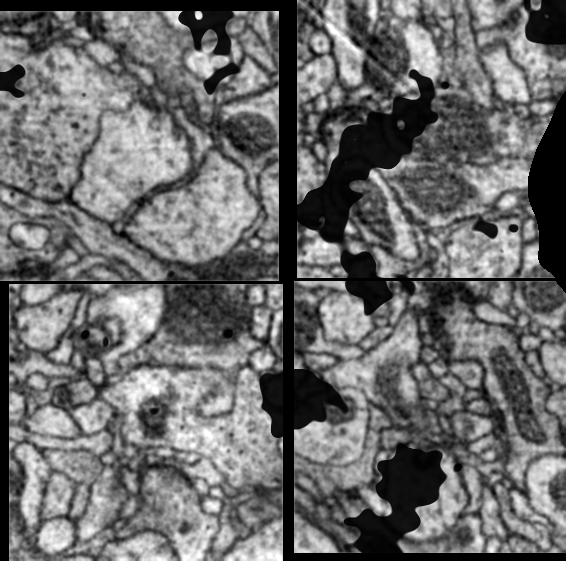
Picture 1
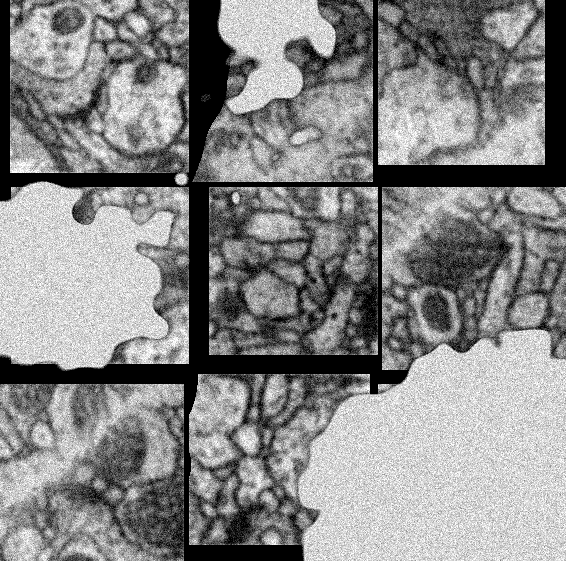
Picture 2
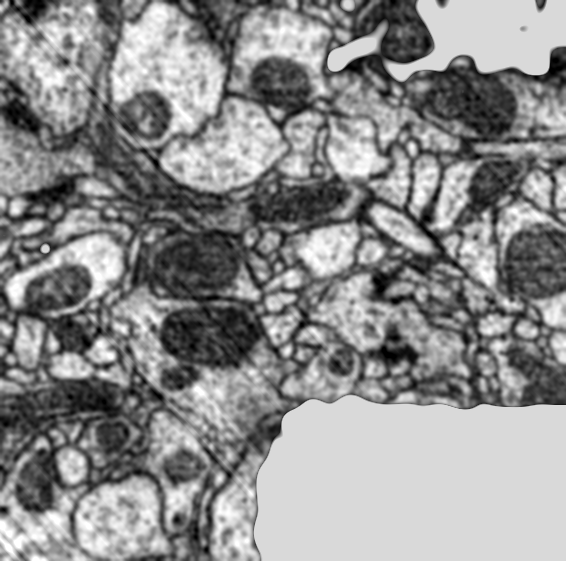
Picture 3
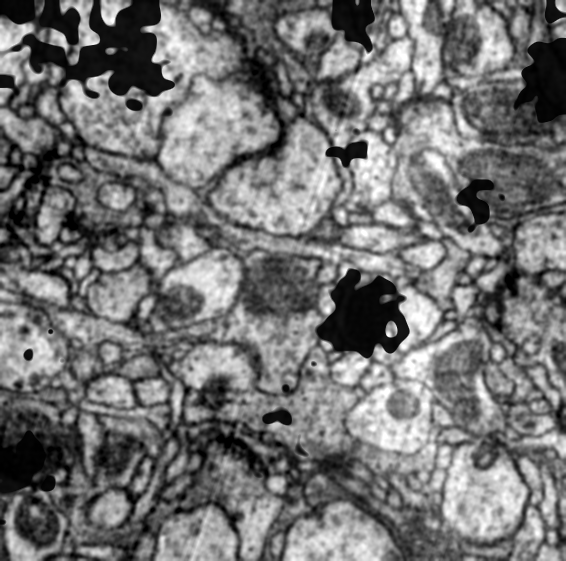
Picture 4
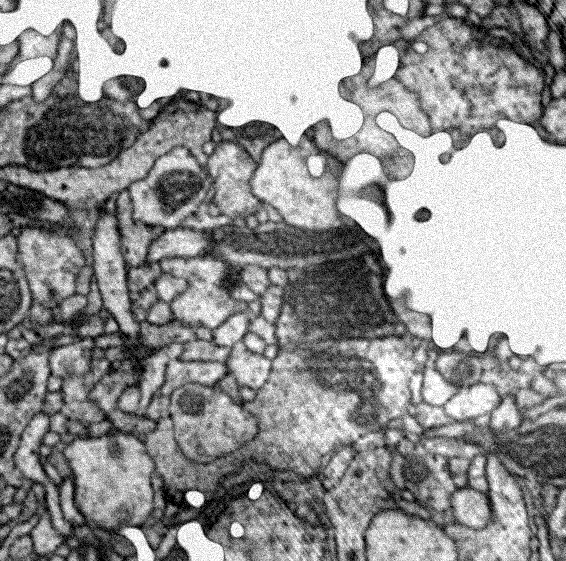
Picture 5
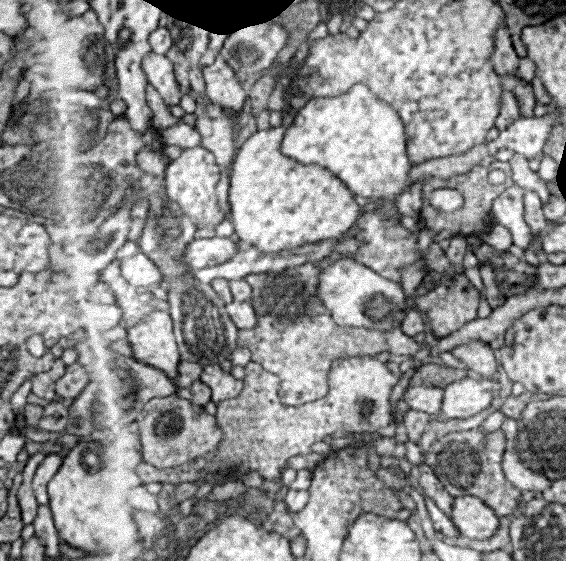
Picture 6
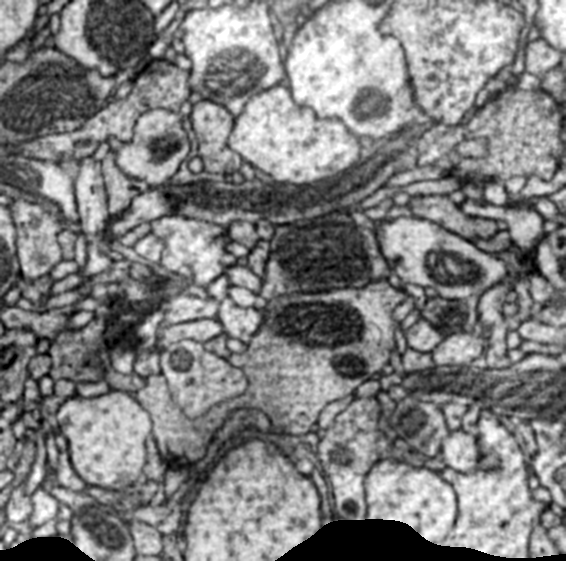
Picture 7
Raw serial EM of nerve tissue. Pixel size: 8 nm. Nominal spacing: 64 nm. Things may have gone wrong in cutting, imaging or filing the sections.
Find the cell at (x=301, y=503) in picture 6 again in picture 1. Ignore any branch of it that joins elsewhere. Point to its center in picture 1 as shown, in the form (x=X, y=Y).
(x=213, y=507)

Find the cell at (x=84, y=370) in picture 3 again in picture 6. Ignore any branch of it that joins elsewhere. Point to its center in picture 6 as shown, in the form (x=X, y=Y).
(x=463, y=398)

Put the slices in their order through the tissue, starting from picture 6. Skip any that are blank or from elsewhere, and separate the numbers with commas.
6, 4, 1, 2, 5, 7, 3

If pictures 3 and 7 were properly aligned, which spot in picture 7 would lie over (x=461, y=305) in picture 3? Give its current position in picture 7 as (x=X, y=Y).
(x=59, y=304)

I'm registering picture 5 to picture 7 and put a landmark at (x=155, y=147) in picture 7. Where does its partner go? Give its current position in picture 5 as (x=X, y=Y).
(x=173, y=187)

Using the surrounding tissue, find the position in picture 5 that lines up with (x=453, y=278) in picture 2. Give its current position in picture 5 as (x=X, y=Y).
(x=555, y=481)

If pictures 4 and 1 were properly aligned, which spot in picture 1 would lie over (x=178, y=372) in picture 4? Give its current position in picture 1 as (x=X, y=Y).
(x=111, y=400)

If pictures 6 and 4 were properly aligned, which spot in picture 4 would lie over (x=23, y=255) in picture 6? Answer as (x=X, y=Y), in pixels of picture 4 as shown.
(x=541, y=253)

